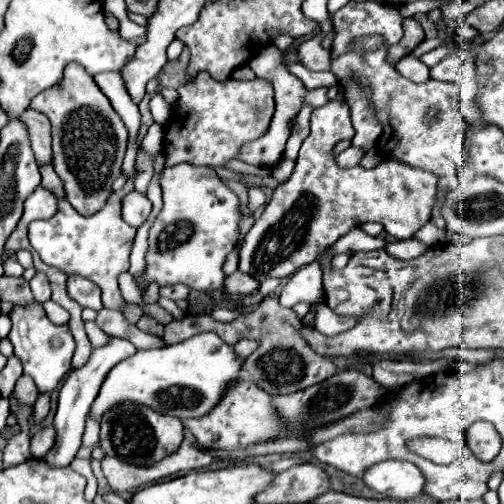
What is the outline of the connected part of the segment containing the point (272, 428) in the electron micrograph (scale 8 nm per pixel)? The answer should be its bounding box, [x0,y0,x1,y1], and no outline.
[184,379,284,449]

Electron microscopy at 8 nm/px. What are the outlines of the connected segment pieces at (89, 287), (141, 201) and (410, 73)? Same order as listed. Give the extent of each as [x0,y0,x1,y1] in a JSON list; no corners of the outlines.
[[68,277,102,311],[122,191,152,227],[396,57,430,81]]

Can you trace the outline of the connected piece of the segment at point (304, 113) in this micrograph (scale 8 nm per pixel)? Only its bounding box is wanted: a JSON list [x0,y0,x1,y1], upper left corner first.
[284,107,312,159]

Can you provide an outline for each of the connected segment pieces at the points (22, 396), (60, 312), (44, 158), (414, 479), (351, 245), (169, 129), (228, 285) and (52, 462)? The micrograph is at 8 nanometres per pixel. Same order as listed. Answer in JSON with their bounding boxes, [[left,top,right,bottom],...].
[[14,375,40,407],[42,301,70,325],[18,109,52,165],[362,459,424,499],[332,227,386,253],[164,73,274,167],[224,271,258,297],[44,337,136,467]]

